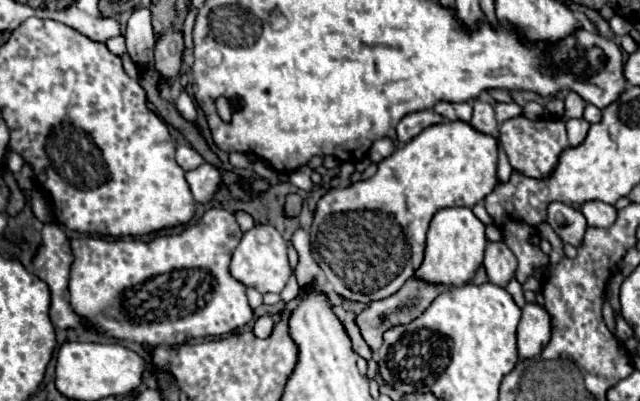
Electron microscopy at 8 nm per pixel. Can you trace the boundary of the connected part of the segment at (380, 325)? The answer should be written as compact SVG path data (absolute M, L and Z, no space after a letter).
M412 276L394 296L388 296L388 298L378 300L378 302L368 302L366 308L356 316L356 324L358 324L364 340L370 344L370 348L378 350L382 346L386 330L390 330L394 326L410 324L412 320L422 316L424 310L434 302L434 298L438 294L442 294L444 290L448 290L448 288L452 288L452 286L448 286L448 284L434 284L434 282L426 282L426 280L418 278L418 276Z

